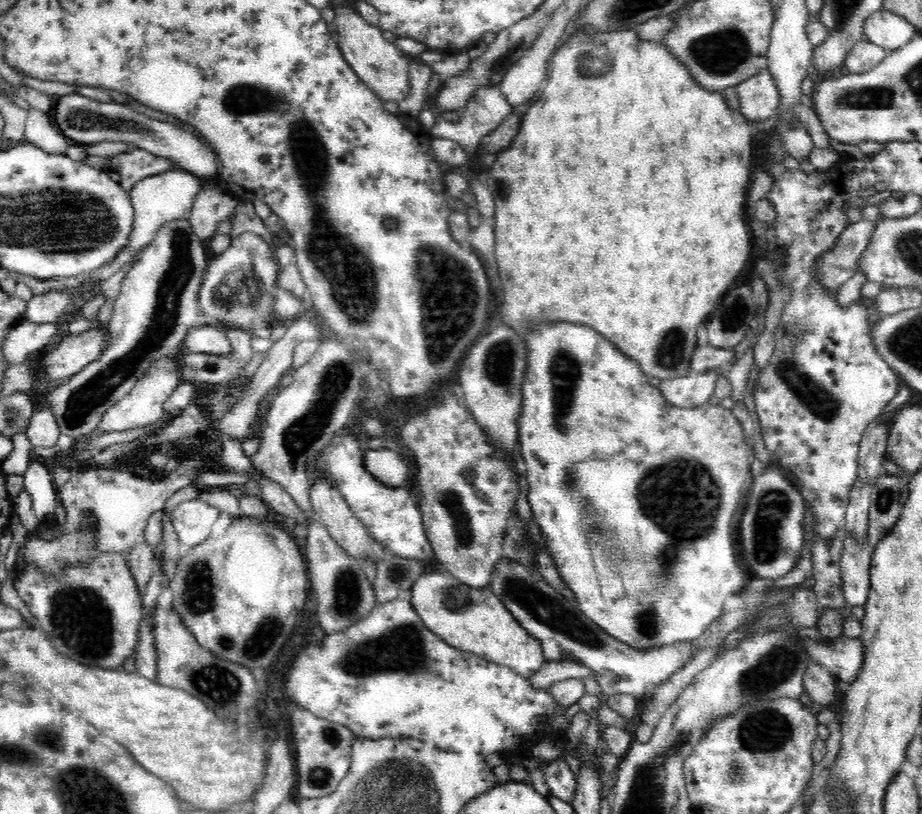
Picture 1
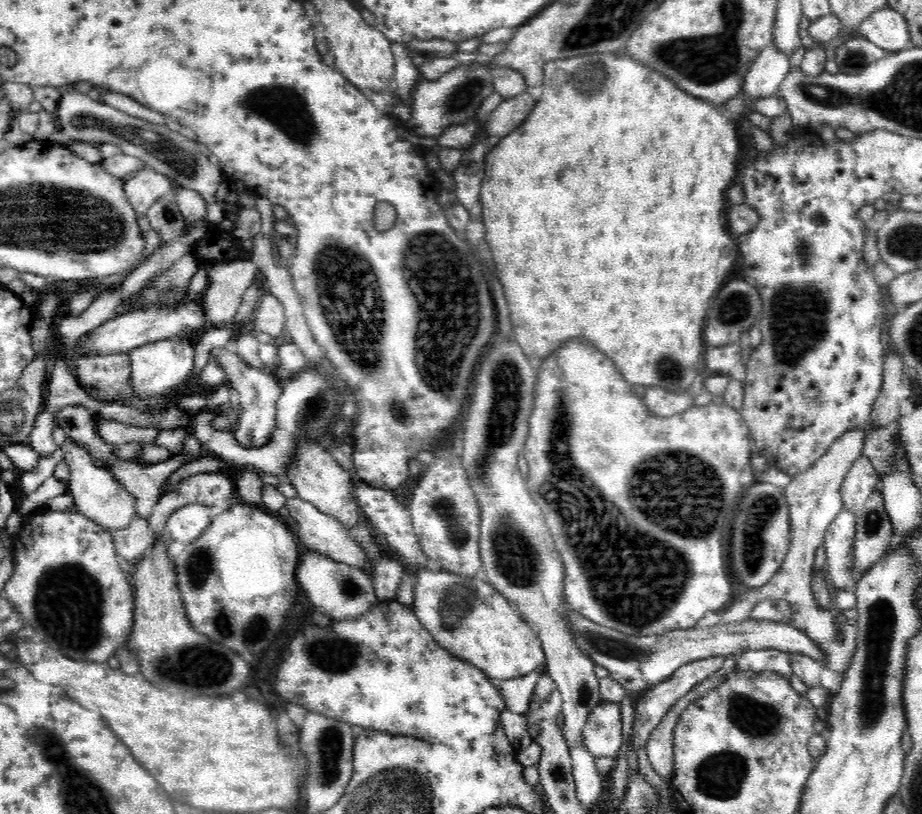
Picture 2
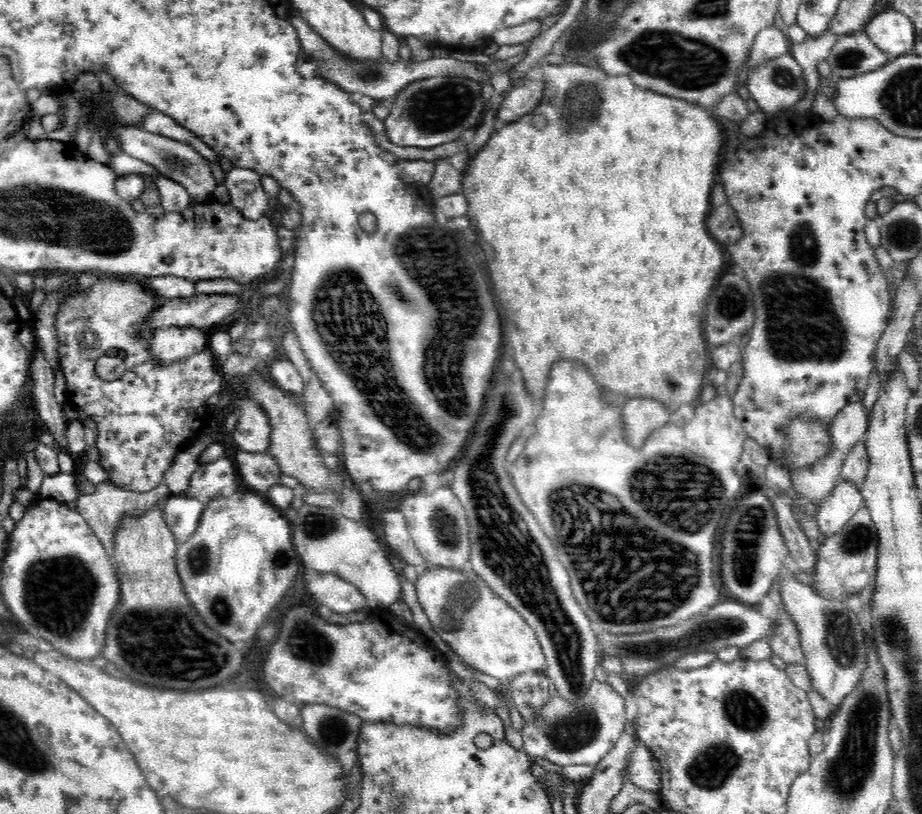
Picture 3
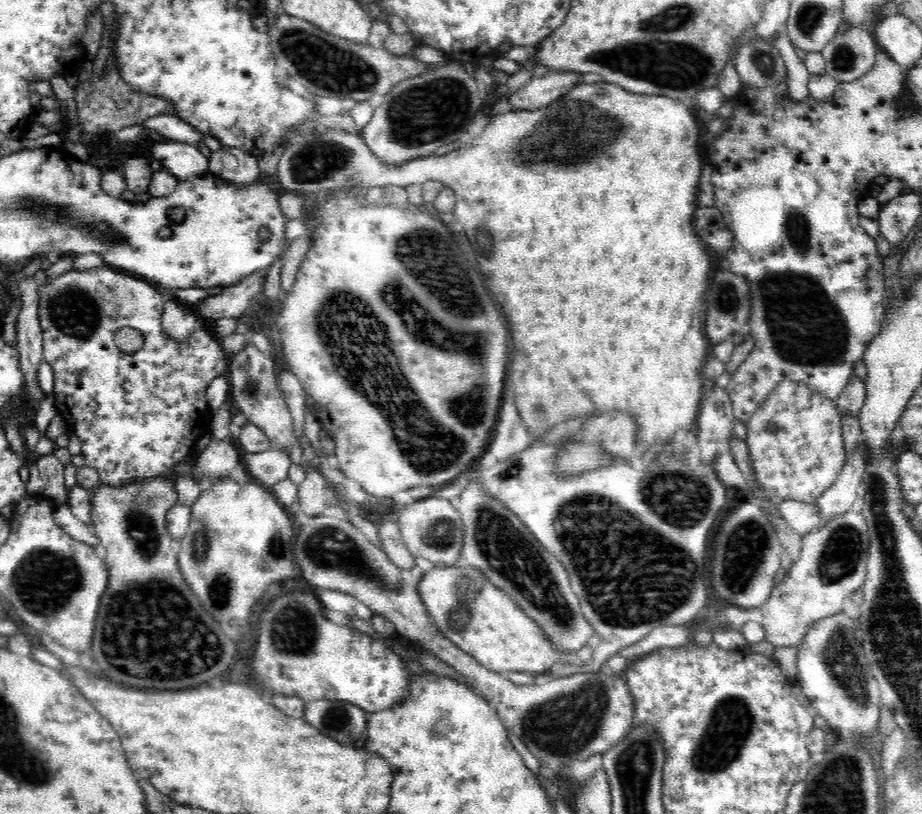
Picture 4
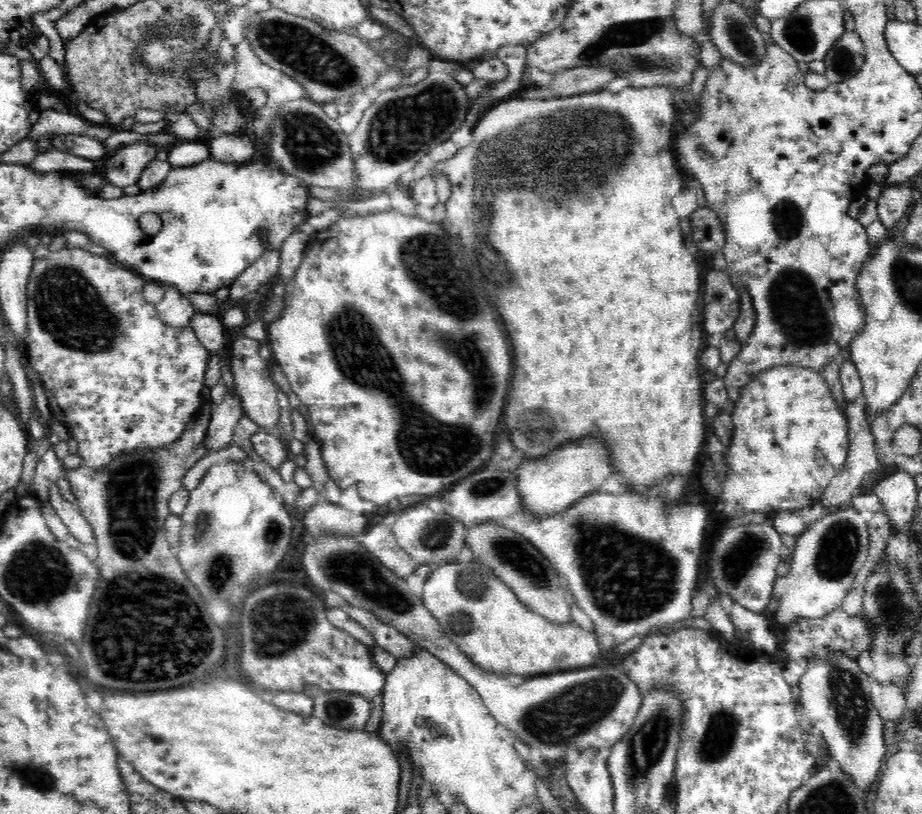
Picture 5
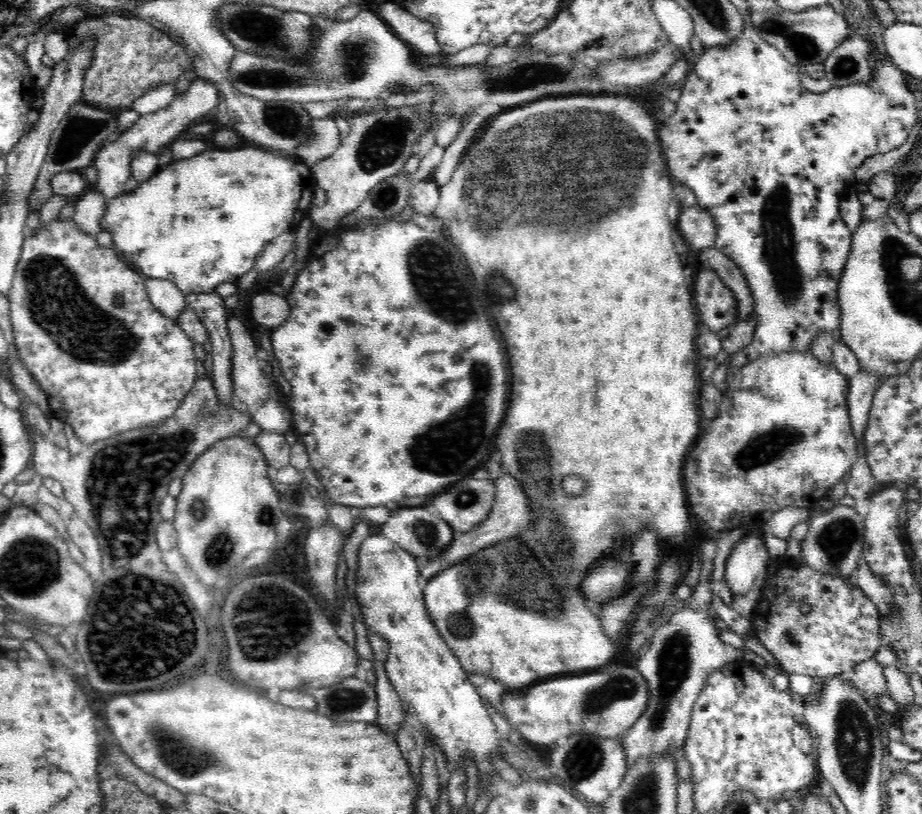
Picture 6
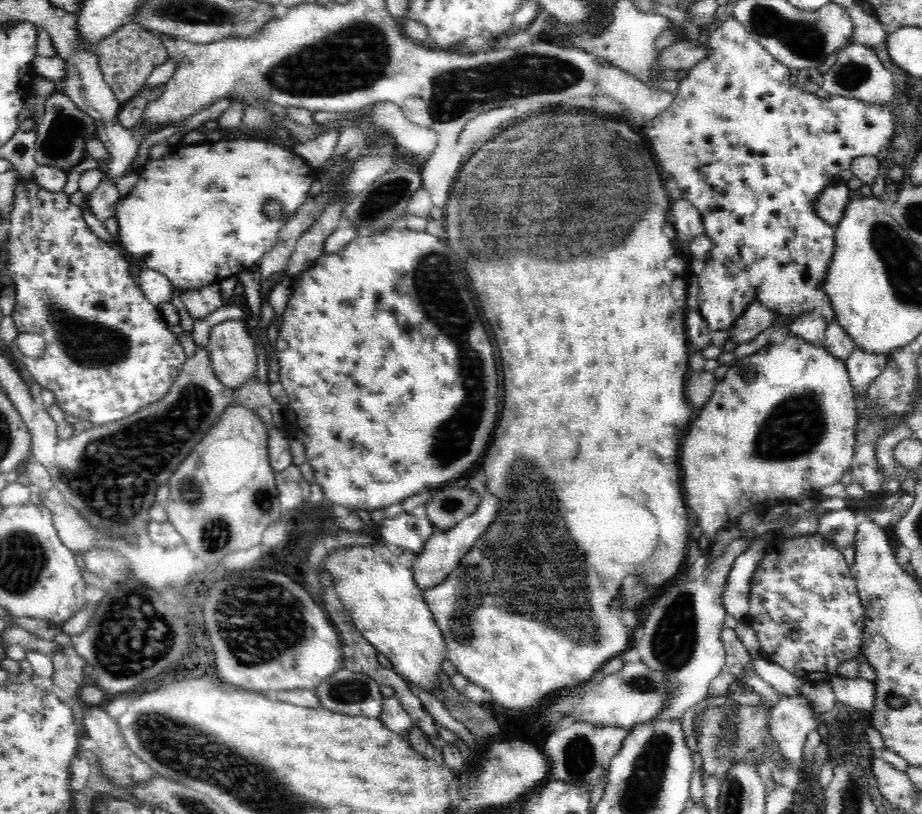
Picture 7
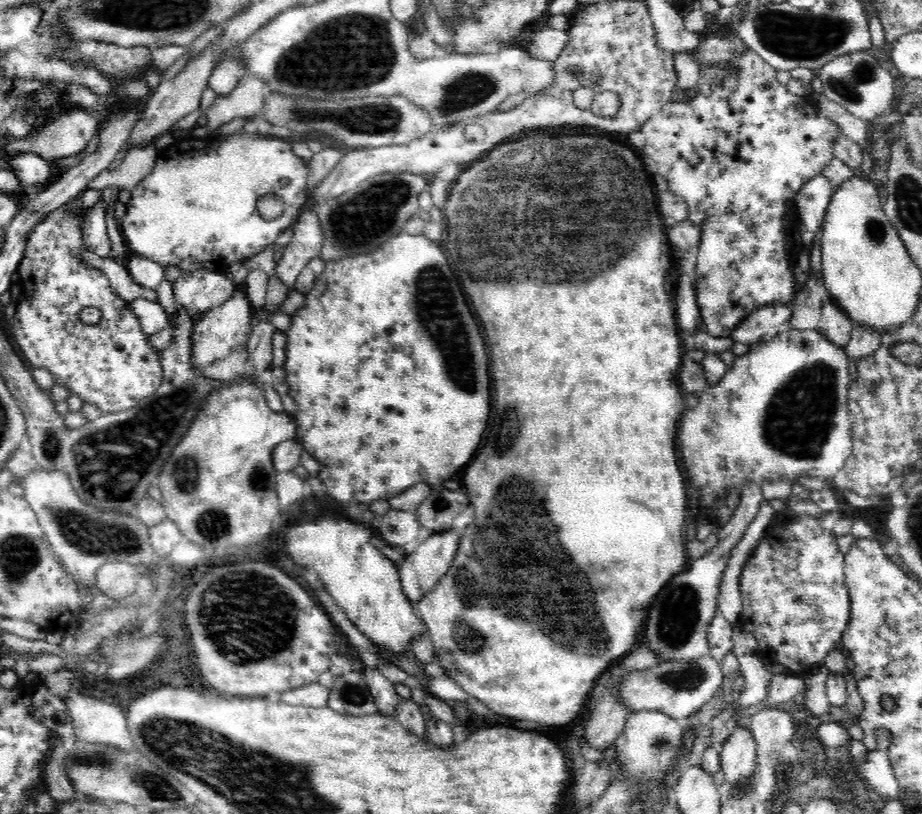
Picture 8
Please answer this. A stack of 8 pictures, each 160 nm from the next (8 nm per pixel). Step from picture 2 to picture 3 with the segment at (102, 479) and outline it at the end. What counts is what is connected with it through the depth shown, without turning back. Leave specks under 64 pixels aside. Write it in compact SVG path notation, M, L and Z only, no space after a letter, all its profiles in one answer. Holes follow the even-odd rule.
M36 348L36 352L31 354L29 376L33 382L31 390L33 410L46 423L59 448L67 451L66 430L72 422L64 415L66 412L62 406L56 402L54 371L46 360L45 352L40 348Z

